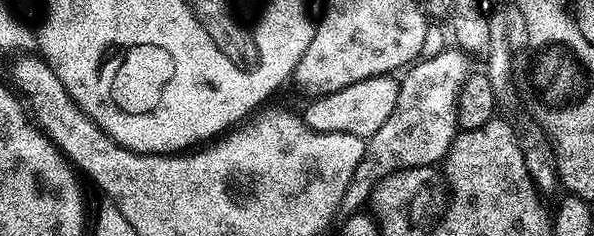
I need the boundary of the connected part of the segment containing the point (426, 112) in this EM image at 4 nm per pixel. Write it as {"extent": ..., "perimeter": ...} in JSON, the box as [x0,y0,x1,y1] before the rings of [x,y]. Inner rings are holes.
{"extent":[340,49,470,213],"perimeter":[[[445,49],[411,64],[400,79],[398,105],[386,117],[382,129],[369,135],[364,144],[362,161],[354,169],[350,185],[340,202],[348,213],[356,213],[369,202],[372,190],[380,182],[411,167],[431,167],[445,158],[458,134],[458,103],[460,91],[470,76],[469,56],[459,49]]]}

